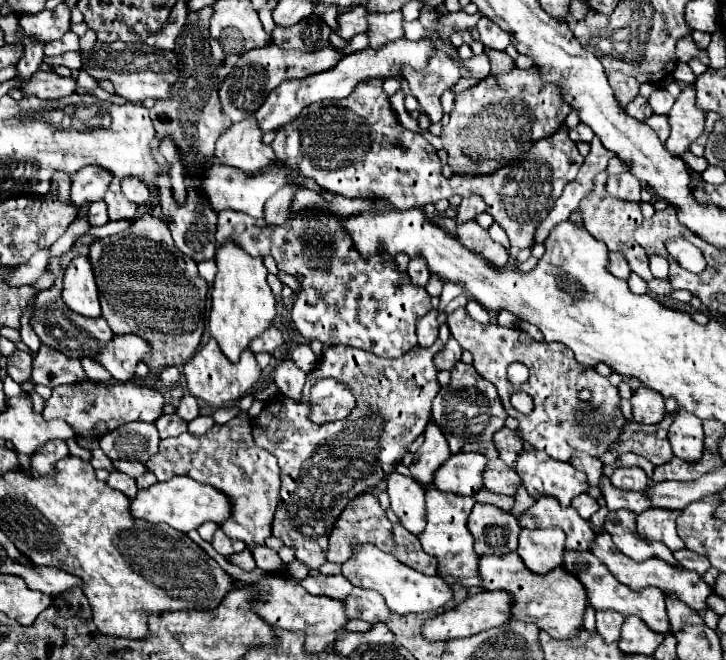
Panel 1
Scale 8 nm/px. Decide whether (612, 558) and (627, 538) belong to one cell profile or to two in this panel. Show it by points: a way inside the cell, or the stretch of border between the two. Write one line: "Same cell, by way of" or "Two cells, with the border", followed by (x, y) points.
Two cells, with the border (603, 532), (609, 533), (609, 536), (612, 536), (613, 544), (616, 544), (616, 547), (625, 556), (631, 557), (636, 561), (645, 561)

